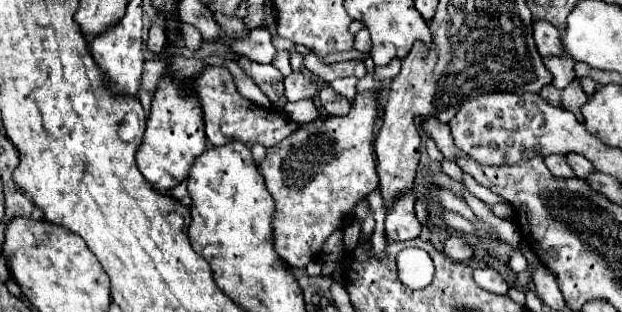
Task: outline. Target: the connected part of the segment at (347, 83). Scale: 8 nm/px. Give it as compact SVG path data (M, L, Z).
M344 77L344 79L336 79L336 81L332 81L330 85L334 87L336 93L340 93L340 95L344 95L348 101L352 101L352 97L354 97L354 89L356 89L358 81L360 81L358 77Z

